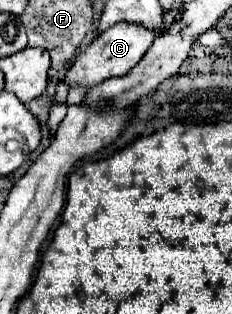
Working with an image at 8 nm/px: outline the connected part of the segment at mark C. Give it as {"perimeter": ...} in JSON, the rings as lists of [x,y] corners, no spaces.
{"perimeter":[[[117,22],[111,28],[107,28],[99,38],[95,38],[85,52],[77,56],[75,64],[65,72],[63,80],[67,80],[71,86],[81,84],[93,88],[109,78],[125,76],[143,58],[143,54],[149,50],[149,46],[157,36],[159,30],[149,30],[143,28],[141,24],[131,24],[131,22]]]}

